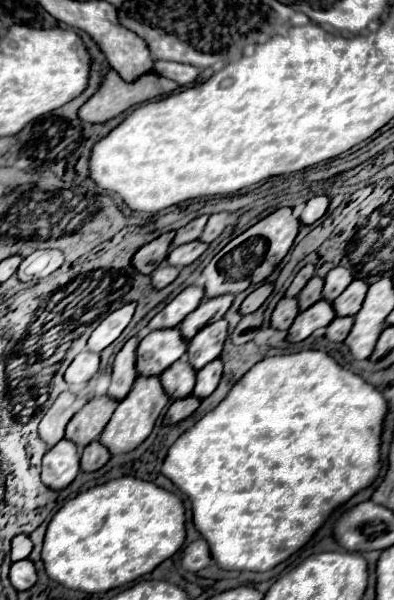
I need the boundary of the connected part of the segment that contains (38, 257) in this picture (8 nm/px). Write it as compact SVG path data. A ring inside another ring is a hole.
M36 250L22 260L18 268L18 276L26 282L38 280L58 270L62 262L64 262L64 254L60 250Z

